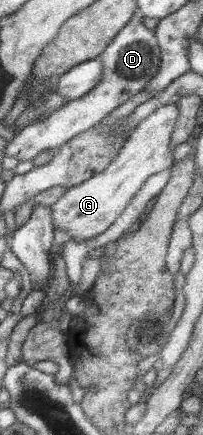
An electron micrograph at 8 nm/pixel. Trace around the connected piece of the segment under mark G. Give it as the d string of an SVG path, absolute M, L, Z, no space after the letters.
M175 104L158 107L130 131L113 159L101 170L101 173L89 177L80 185L67 188L65 193L53 205L50 205L54 230L57 228L65 230L73 241L85 241L105 231L119 215L123 215L130 199L141 189L147 177L169 168L175 162L168 147L169 134L177 121L177 115L179 115L179 107Z

